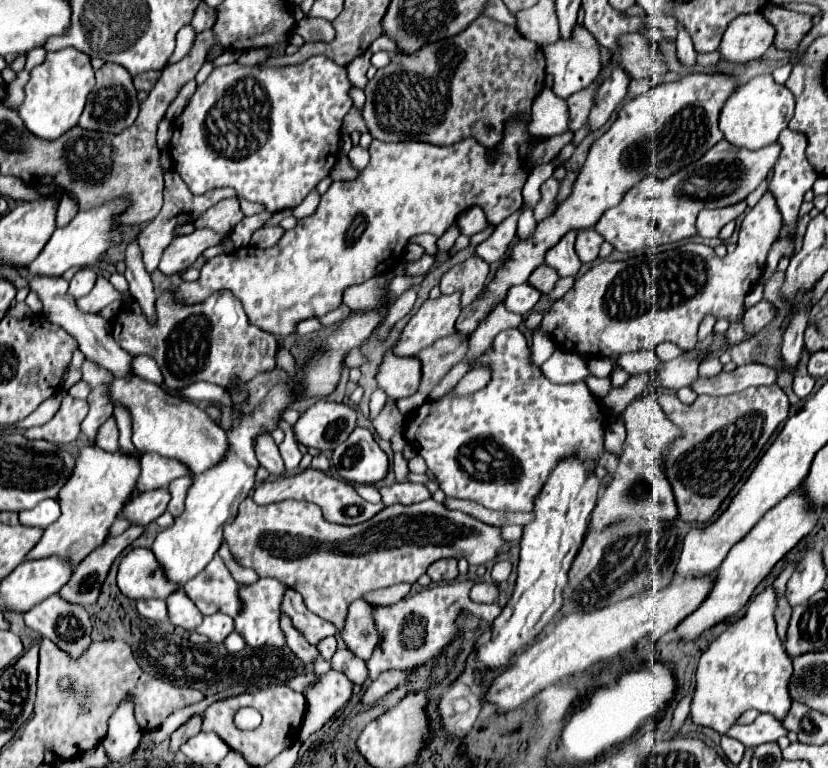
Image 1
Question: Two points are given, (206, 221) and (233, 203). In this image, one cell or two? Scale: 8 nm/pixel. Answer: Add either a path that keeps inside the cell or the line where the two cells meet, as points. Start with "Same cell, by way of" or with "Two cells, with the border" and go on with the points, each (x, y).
Same cell, by way of (219, 215)

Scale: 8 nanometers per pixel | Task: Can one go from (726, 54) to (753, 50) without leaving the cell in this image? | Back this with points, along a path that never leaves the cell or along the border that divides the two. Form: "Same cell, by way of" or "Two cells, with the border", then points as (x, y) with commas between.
Same cell, by way of (745, 53)

